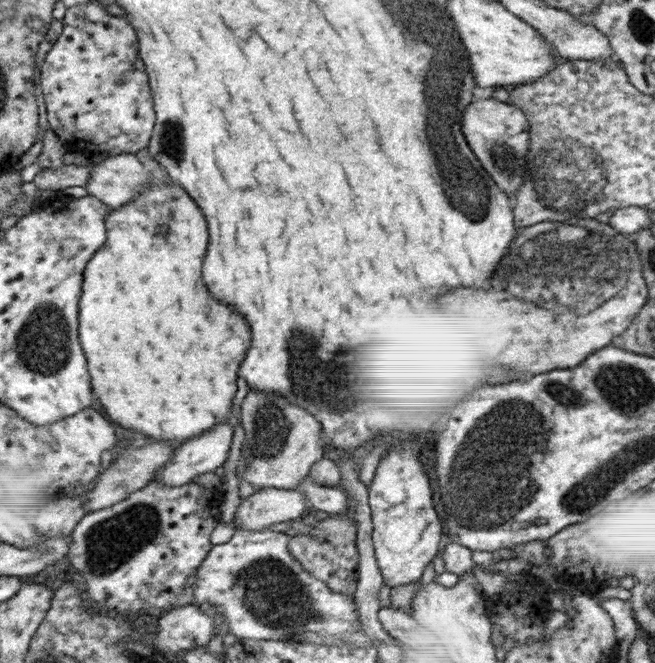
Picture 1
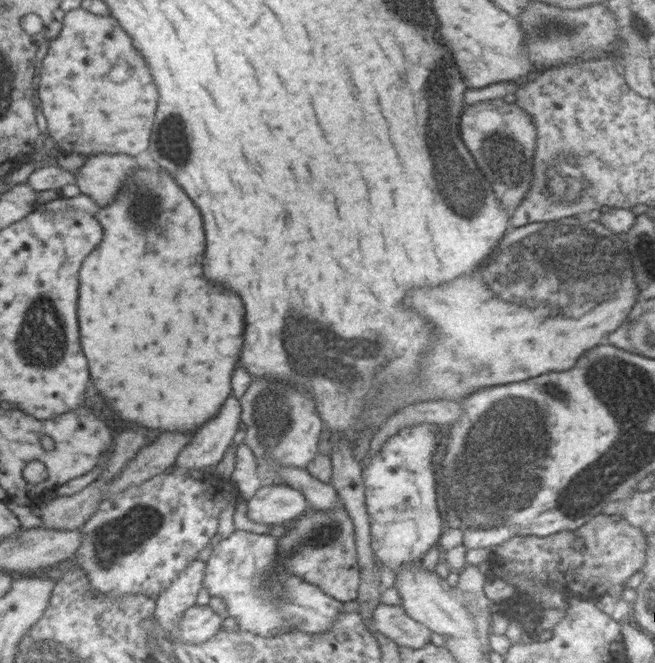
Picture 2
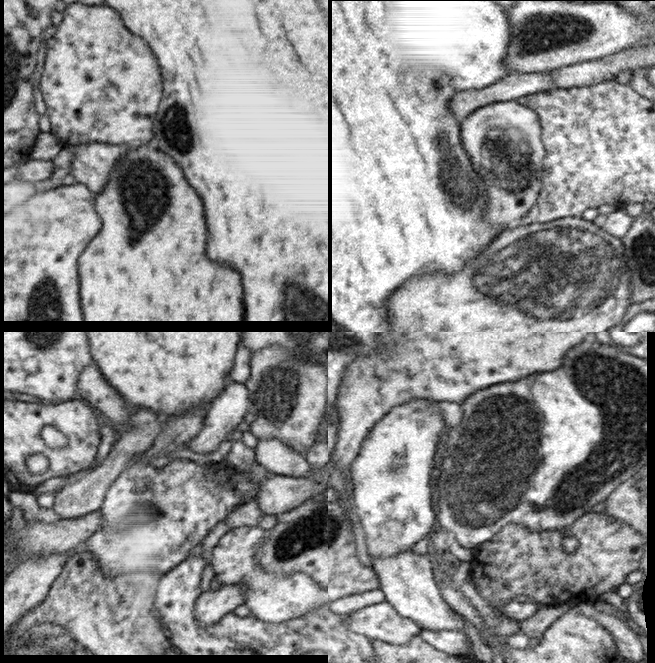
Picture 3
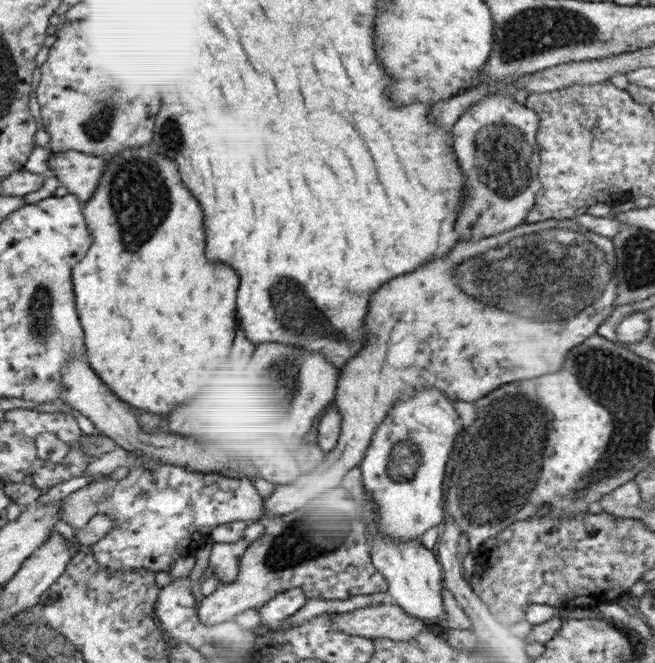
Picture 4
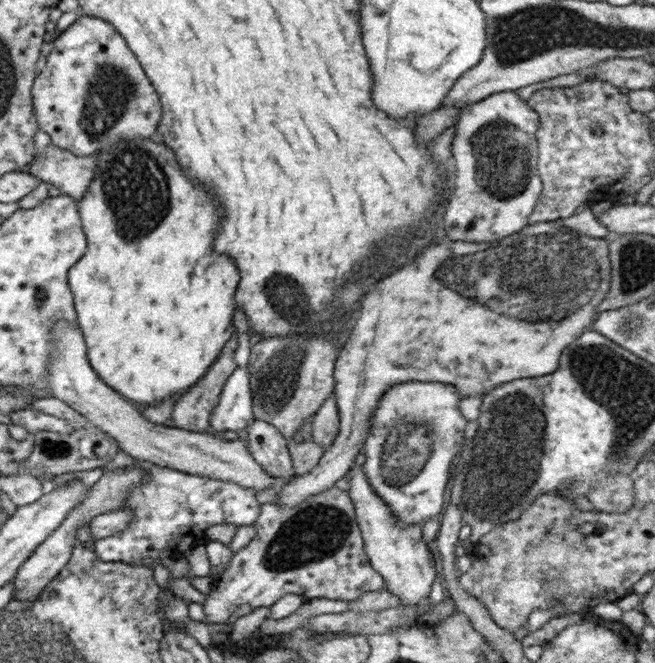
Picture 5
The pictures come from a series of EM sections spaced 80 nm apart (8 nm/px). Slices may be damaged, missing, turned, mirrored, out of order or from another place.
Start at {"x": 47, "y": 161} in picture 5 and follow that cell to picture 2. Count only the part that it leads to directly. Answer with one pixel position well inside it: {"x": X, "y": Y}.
{"x": 100, "y": 177}

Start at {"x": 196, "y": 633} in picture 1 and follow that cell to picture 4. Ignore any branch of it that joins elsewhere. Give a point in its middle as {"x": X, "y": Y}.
{"x": 323, "y": 549}

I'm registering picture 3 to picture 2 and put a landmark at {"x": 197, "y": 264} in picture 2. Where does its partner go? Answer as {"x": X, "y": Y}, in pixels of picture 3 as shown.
{"x": 200, "y": 253}

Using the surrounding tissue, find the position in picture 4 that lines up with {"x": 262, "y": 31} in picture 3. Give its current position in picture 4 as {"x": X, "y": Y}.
{"x": 259, "y": 42}

